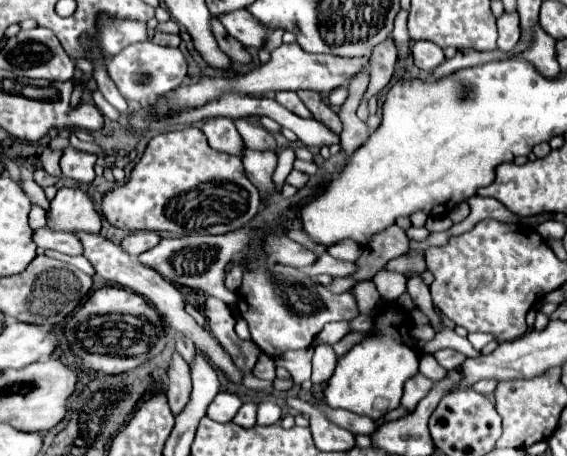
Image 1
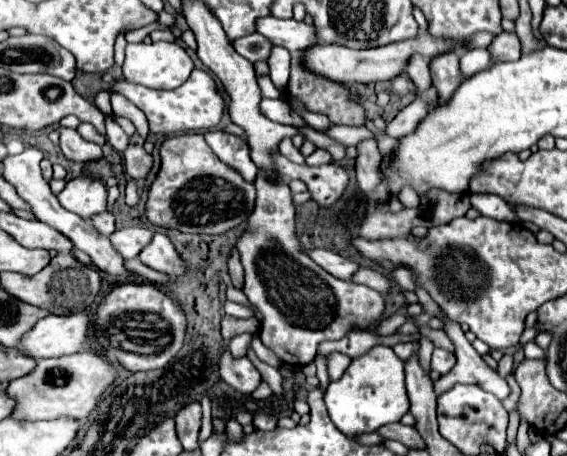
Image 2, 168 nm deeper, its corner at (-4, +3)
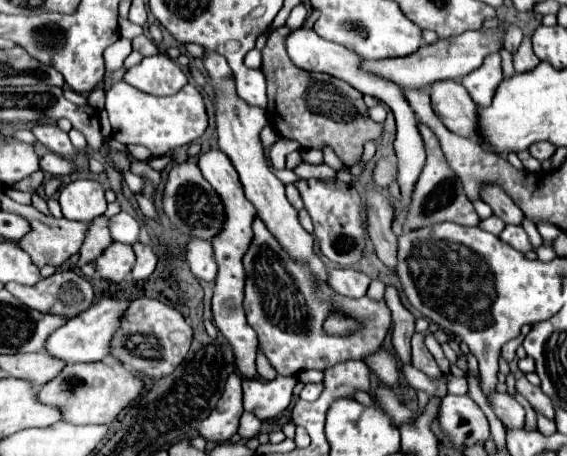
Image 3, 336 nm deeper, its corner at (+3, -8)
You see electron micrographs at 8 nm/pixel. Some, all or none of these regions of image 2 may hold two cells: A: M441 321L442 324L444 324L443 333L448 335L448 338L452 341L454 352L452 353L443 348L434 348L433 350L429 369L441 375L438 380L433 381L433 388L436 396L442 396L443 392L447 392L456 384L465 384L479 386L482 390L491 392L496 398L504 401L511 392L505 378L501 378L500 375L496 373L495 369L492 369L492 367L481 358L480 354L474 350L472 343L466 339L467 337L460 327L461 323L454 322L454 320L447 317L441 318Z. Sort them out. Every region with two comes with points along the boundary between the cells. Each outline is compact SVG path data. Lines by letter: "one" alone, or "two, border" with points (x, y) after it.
A: two, border (453, 352), (455, 363), (445, 374), (441, 375)

